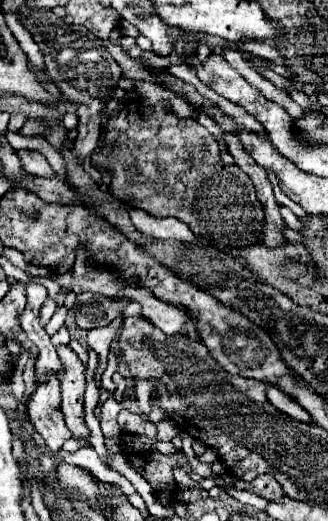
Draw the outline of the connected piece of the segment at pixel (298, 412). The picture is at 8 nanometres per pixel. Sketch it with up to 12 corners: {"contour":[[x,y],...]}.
{"contour":[[268,385],[268,401],[296,421],[312,417],[276,385]]}

